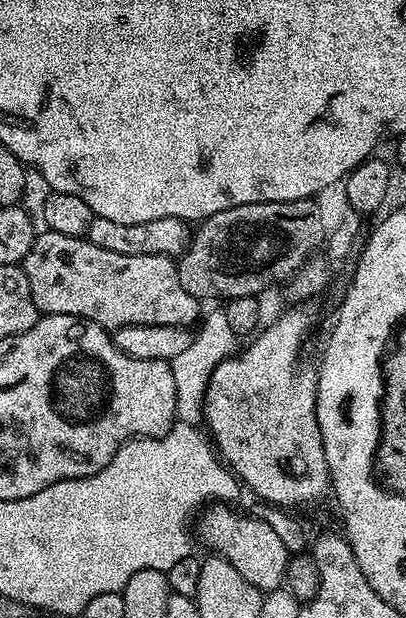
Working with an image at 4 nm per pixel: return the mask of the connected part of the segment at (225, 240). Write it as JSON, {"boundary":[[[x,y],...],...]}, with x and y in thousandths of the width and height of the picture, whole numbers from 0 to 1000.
{"boundary":[[[771,320],[700,325],[697,328],[613,328],[552,338],[520,348],[495,362],[498,375],[480,379],[468,398],[436,421],[443,461],[493,487],[554,487],[613,477],[643,479],[653,464],[672,458],[702,460],[756,430],[764,411],[798,393],[800,374],[788,361],[786,340]]]}

